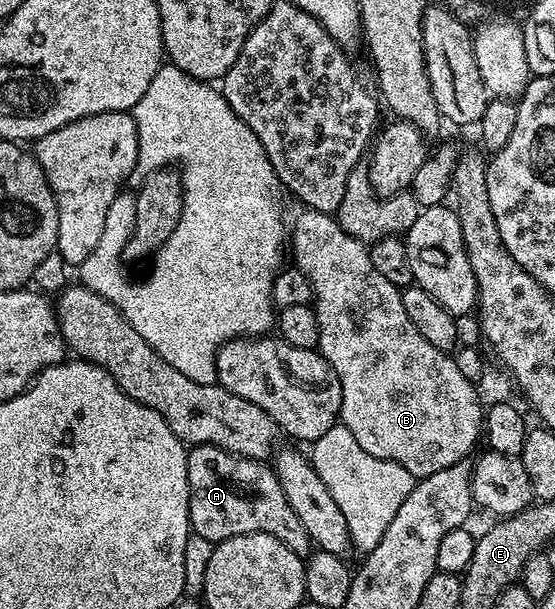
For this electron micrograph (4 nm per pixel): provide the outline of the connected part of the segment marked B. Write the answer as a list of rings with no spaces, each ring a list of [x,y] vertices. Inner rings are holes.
[[[306,208],[300,209],[300,211],[295,218],[295,223],[292,226],[290,223],[289,226],[289,254],[290,257],[291,254],[295,257],[294,269],[303,273],[311,285],[311,297],[317,312],[317,324],[321,324],[321,340],[317,349],[323,359],[333,368],[333,372],[337,372],[337,380],[341,380],[339,417],[342,426],[349,428],[349,432],[353,432],[357,444],[361,444],[361,448],[365,448],[365,452],[370,452],[372,456],[377,456],[381,460],[393,460],[397,464],[401,464],[401,468],[405,468],[405,472],[412,474],[416,480],[425,476],[433,476],[433,472],[441,472],[441,468],[449,468],[462,458],[468,457],[472,453],[470,450],[474,448],[475,441],[478,438],[480,441],[481,431],[485,426],[485,406],[484,403],[479,403],[479,394],[475,391],[478,390],[476,383],[465,380],[464,374],[457,369],[455,359],[448,351],[433,348],[433,344],[429,344],[429,340],[425,340],[425,336],[421,336],[421,332],[417,332],[413,320],[409,320],[409,315],[405,312],[400,287],[389,284],[389,280],[385,280],[385,276],[381,276],[381,272],[377,272],[377,268],[373,268],[370,249],[353,236],[346,234],[339,226],[338,217]]]

